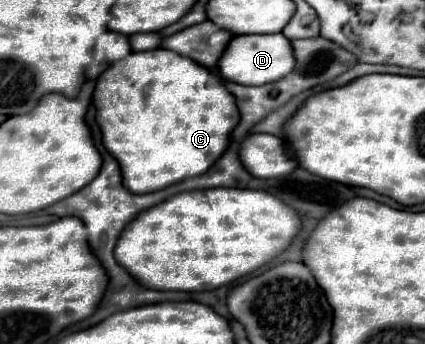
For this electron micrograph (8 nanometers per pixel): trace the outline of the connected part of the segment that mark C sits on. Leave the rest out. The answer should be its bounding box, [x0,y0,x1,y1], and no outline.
[93,50,239,194]

